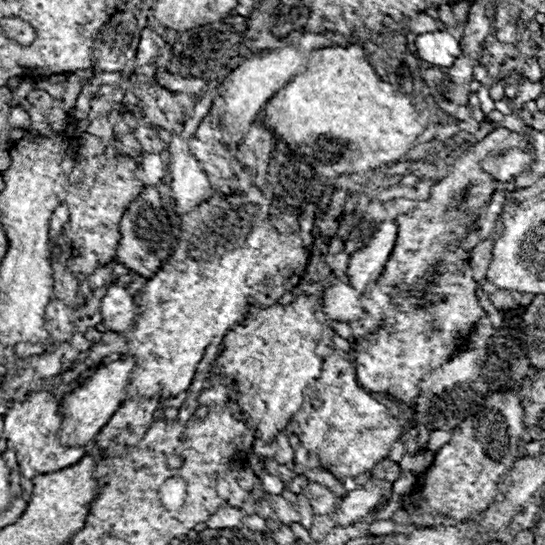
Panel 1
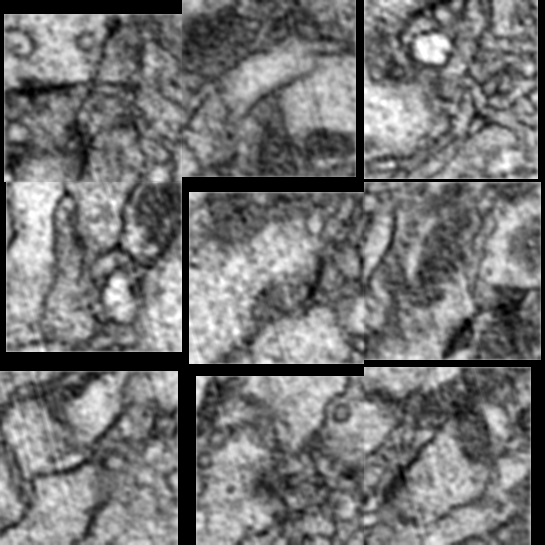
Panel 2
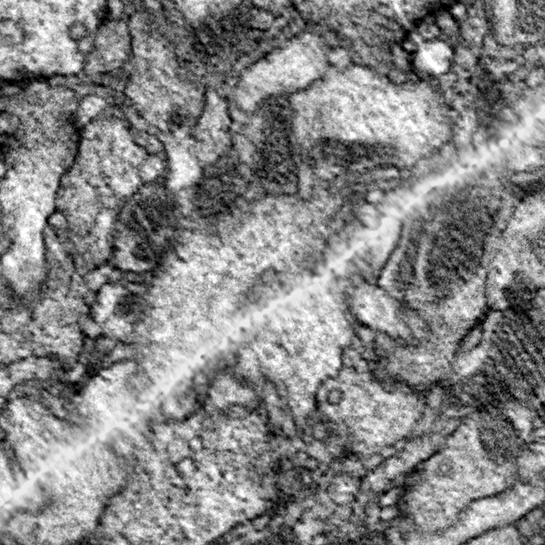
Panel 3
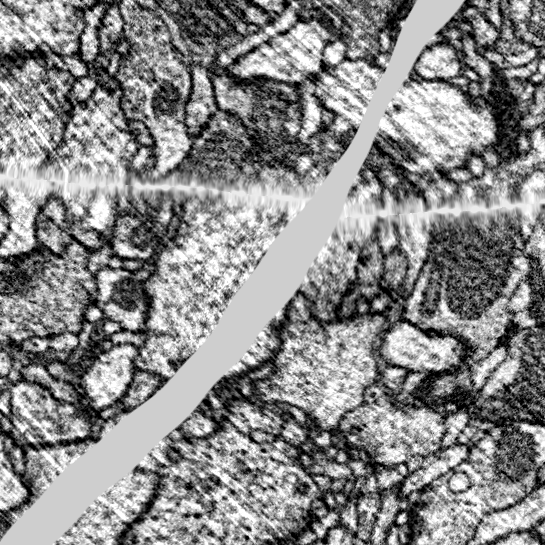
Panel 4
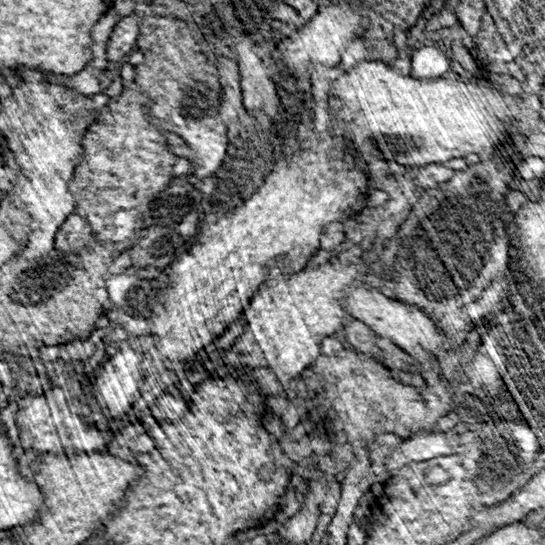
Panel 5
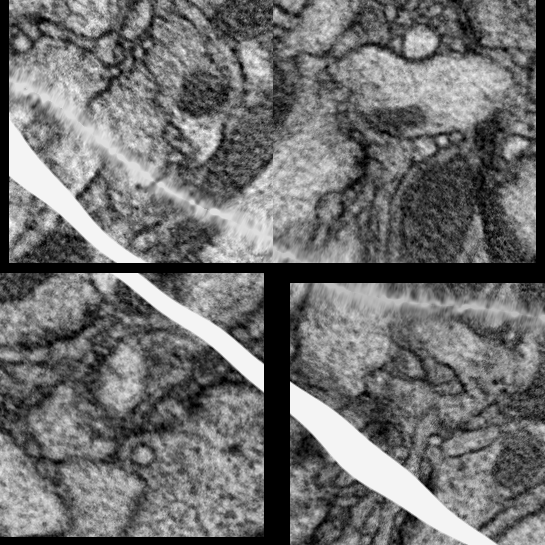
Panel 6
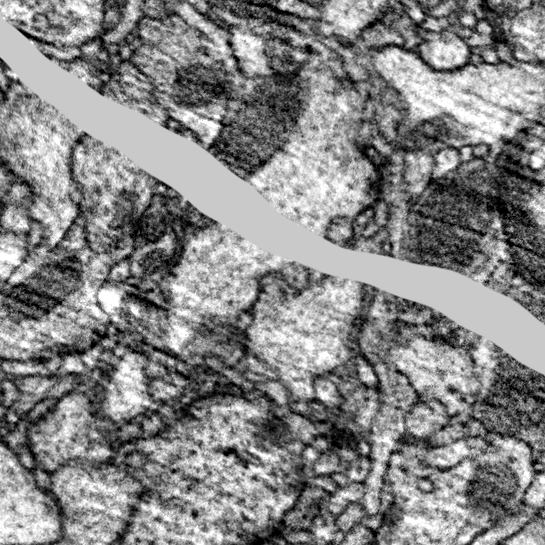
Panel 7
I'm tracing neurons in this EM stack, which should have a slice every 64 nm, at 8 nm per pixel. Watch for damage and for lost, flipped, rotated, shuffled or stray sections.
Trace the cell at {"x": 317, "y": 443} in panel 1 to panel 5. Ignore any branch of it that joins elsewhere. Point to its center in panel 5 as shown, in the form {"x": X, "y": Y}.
{"x": 347, "y": 393}

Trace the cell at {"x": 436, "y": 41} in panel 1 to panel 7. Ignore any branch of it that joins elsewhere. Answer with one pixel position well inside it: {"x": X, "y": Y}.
{"x": 444, "y": 51}

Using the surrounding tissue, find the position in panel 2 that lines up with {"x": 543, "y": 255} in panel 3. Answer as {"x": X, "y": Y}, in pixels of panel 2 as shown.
{"x": 533, "y": 255}

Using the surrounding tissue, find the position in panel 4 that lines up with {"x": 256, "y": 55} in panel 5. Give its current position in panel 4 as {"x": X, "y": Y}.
{"x": 231, "y": 56}

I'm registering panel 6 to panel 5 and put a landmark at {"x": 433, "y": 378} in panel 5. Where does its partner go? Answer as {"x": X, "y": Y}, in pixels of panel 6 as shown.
{"x": 471, "y": 383}

